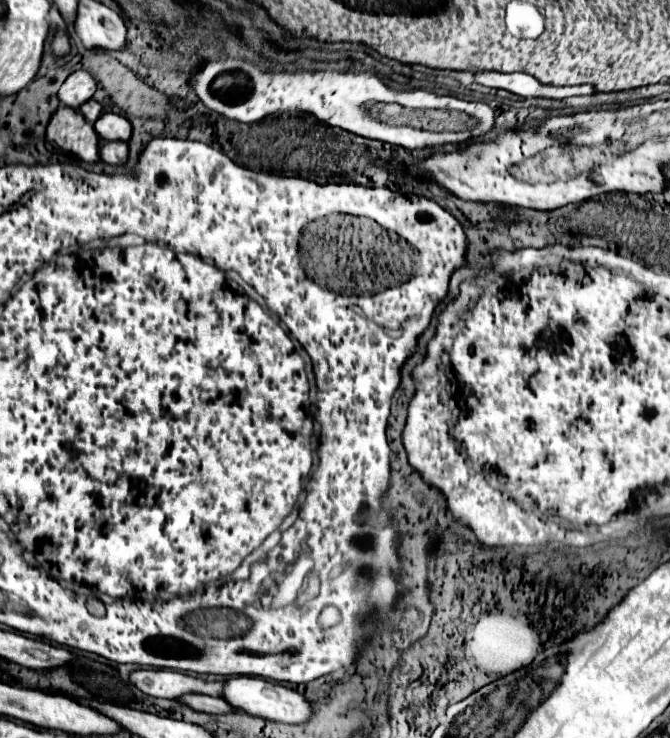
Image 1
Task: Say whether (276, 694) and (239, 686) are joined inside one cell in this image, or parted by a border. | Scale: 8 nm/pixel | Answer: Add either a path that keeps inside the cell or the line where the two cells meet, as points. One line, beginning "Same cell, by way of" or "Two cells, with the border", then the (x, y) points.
Same cell, by way of (271, 701)

